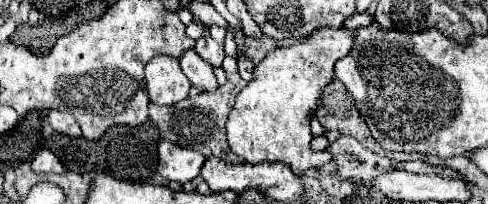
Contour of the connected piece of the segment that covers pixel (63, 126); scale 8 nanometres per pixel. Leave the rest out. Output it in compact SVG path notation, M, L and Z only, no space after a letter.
M51 109L49 111L49 123L51 127L57 131L57 133L63 133L63 135L69 135L69 137L81 137L81 127L79 123L75 121L75 117L67 111L57 111L57 109Z

